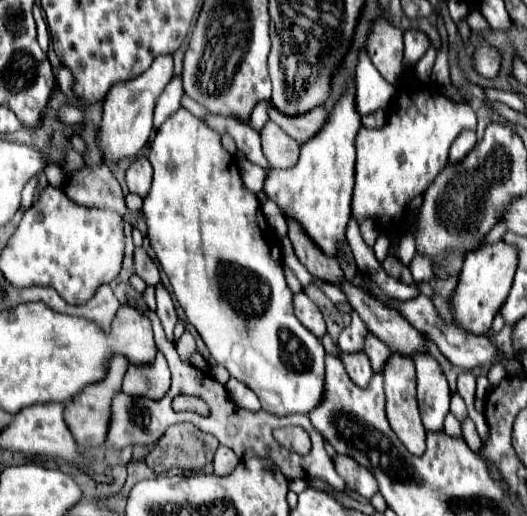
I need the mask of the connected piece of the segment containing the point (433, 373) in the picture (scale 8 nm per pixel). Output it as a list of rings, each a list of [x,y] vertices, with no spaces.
[[[416,353],[416,391],[423,427],[427,431],[443,431],[445,415],[449,413],[449,385],[439,363],[430,353]]]

